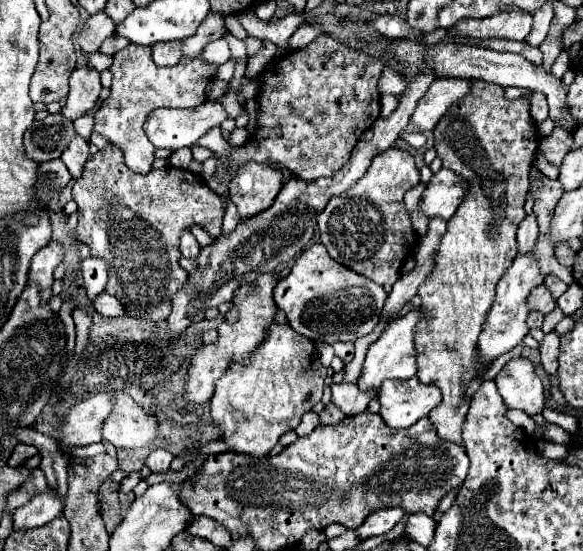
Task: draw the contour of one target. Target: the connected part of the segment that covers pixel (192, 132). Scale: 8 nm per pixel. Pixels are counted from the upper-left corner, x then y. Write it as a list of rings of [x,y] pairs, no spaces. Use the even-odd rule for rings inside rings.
[[[205,101],[195,109],[157,109],[145,121],[145,133],[155,147],[167,147],[177,151],[179,147],[191,147],[205,131],[219,127],[227,119],[227,111],[219,101]]]

